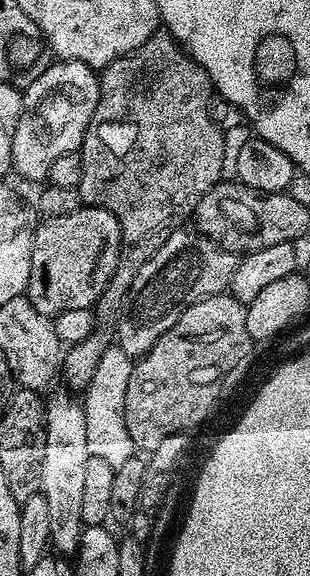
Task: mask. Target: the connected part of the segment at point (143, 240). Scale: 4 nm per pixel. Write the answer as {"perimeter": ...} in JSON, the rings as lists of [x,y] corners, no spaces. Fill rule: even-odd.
{"perimeter":[[[168,32],[154,33],[151,39],[147,39],[147,43],[143,43],[141,49],[112,61],[105,66],[99,80],[101,94],[97,110],[87,127],[85,138],[81,140],[79,152],[83,175],[76,190],[86,206],[106,209],[115,215],[115,219],[119,219],[121,258],[115,275],[97,300],[91,335],[87,335],[87,339],[83,339],[78,345],[68,346],[64,354],[59,373],[62,378],[65,376],[66,383],[70,385],[66,386],[73,391],[87,389],[103,353],[114,344],[117,318],[121,315],[131,283],[135,283],[135,275],[139,275],[139,267],[143,267],[143,263],[147,263],[147,259],[151,259],[151,255],[155,255],[155,251],[159,251],[159,247],[167,243],[175,230],[188,222],[185,221],[188,217],[190,220],[194,216],[199,199],[222,180],[223,171],[225,134],[209,114],[209,76]]]}

